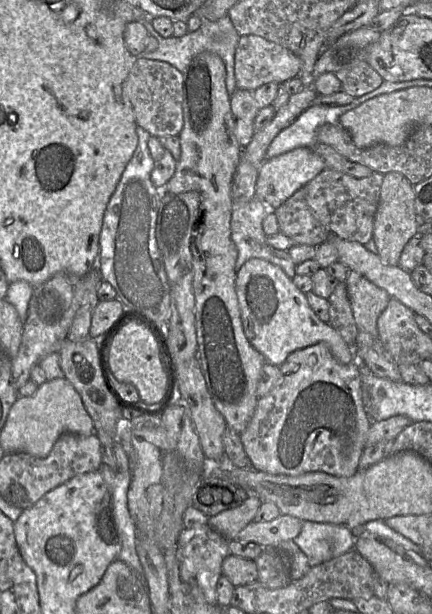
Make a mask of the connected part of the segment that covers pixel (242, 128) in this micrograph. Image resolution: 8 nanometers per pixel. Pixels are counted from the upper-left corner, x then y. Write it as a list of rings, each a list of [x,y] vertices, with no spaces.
[[[236,89],[230,98],[234,119],[234,134],[242,149],[250,144],[254,135],[254,120],[259,111],[252,91]]]

